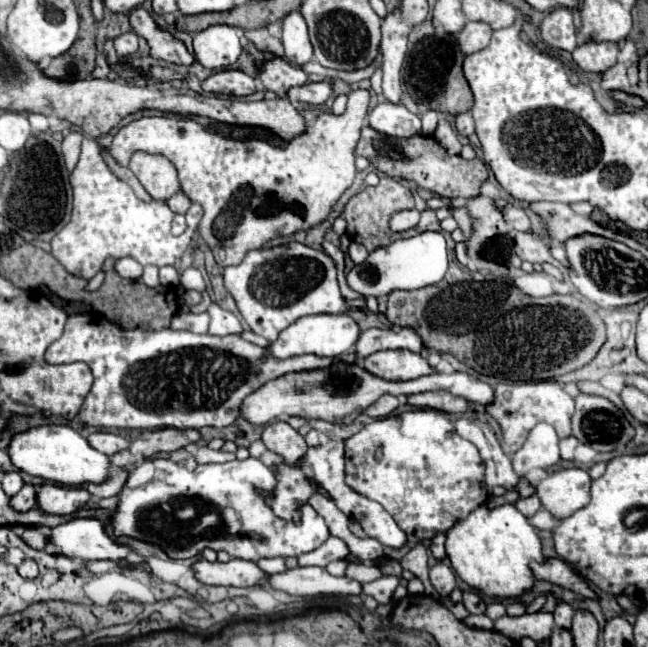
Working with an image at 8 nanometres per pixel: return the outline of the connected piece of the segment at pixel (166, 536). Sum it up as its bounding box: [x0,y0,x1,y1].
[110,457,328,561]

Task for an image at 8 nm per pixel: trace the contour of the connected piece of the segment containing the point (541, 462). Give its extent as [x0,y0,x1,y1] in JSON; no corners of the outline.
[512,423,560,477]

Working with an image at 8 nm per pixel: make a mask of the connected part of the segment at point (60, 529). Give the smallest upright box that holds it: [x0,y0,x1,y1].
[48,519,130,559]

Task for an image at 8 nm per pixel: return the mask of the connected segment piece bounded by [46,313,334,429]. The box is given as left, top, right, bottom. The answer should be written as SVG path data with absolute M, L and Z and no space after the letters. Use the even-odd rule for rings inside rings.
M94 313L70 315L62 337L46 351L48 363L74 363L84 361L94 375L94 385L80 409L80 419L94 427L116 429L202 429L202 427L228 427L238 419L238 403L262 383L284 375L286 371L308 371L326 367L334 359L300 355L294 359L266 359L264 347L244 341L240 335L198 335L192 331L174 331L170 327L160 331L134 329L126 331Z

